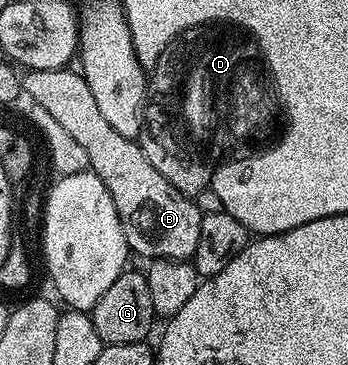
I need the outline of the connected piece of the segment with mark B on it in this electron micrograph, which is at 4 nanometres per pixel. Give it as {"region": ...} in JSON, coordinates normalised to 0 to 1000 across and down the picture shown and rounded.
{"region":[[[213,184],[152,192],[78,192],[63,200],[66,252],[98,293],[129,301],[141,323],[175,342],[175,356],[241,405],[259,468],[302,499],[336,564],[336,597],[353,622],[368,682],[437,712],[549,712],[566,685],[566,652],[578,641],[583,584],[552,540],[520,532],[474,477],[443,460],[417,433],[388,384],[359,378],[302,334],[279,279],[267,279],[267,247]]]}

